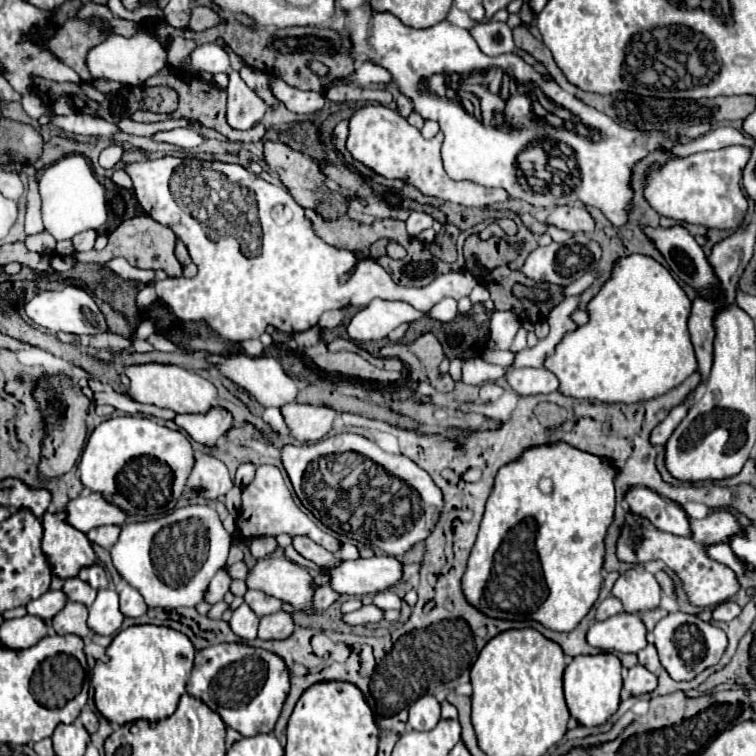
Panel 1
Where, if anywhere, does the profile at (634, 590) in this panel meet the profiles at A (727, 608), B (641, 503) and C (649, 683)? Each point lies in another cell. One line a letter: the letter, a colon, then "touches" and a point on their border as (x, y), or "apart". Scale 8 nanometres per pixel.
A: apart
B: apart
C: apart

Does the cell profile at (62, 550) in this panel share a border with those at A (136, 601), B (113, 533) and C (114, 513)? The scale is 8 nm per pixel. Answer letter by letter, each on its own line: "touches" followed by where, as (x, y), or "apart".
A: apart
B: touches (88, 539)
C: touches (72, 524)

